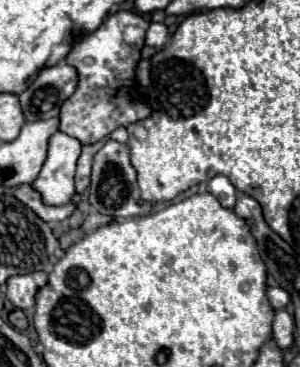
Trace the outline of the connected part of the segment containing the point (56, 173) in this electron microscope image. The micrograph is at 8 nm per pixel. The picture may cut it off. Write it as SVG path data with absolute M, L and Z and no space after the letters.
M55 132L49 140L49 156L39 172L39 176L31 182L31 188L35 192L39 192L43 204L47 206L65 206L69 202L73 204L79 204L81 196L75 192L75 184L73 184L73 178L75 178L75 164L77 164L77 158L81 154L81 142L77 138L71 138L63 132Z

